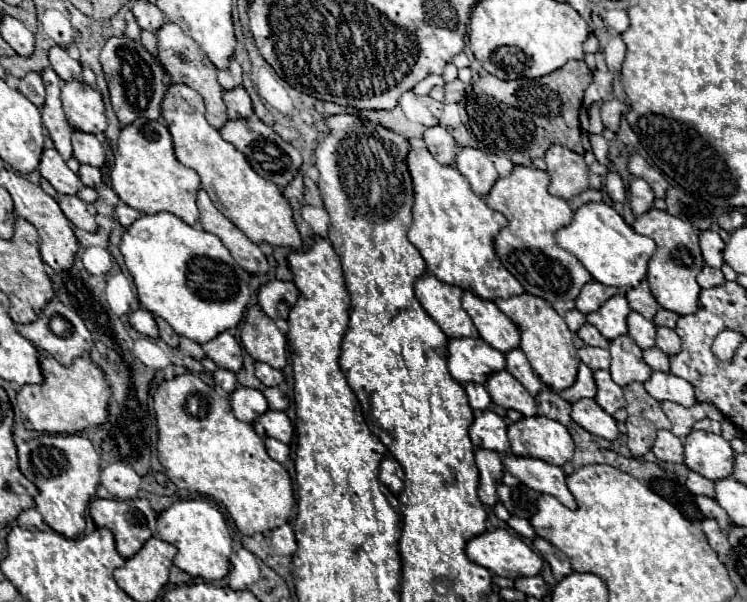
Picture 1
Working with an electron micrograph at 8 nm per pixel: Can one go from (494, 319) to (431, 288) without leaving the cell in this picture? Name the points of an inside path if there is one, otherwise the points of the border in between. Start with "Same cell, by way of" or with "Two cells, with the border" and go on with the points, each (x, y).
Two cells, with the border (464, 290), (462, 306), (467, 315), (473, 320), (475, 327), (477, 327), (479, 336)

